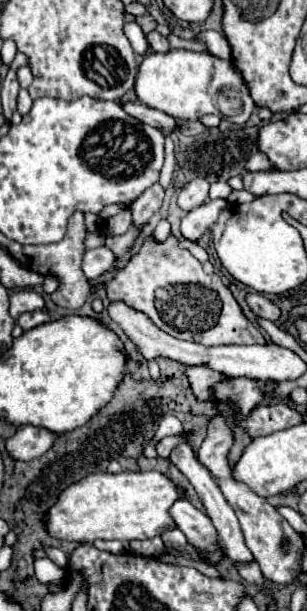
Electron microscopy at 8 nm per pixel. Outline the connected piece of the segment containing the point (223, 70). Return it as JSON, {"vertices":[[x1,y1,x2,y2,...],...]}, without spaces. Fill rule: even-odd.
{"vertices":[[172,50,164,56,160,54,146,54,136,76,136,96,142,104,148,108,162,110,178,120,198,120,204,114,222,114,218,108,218,96,226,88,234,88,242,94,242,110,236,116,230,116,234,124,246,124,250,114,254,112,254,100,250,98,250,92,242,80,242,76,236,72,228,60,220,60,210,54,200,52,188,52,188,50]]}

